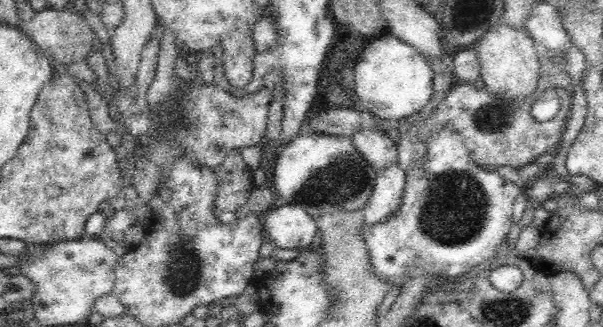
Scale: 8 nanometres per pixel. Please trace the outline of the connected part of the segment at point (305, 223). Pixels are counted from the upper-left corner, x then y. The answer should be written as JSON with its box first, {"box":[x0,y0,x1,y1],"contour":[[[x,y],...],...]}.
{"box":[262,204,317,250],"contour":[[[287,204],[270,209],[262,216],[264,234],[269,236],[275,247],[305,250],[312,248],[317,224],[313,216],[302,207]]]}

